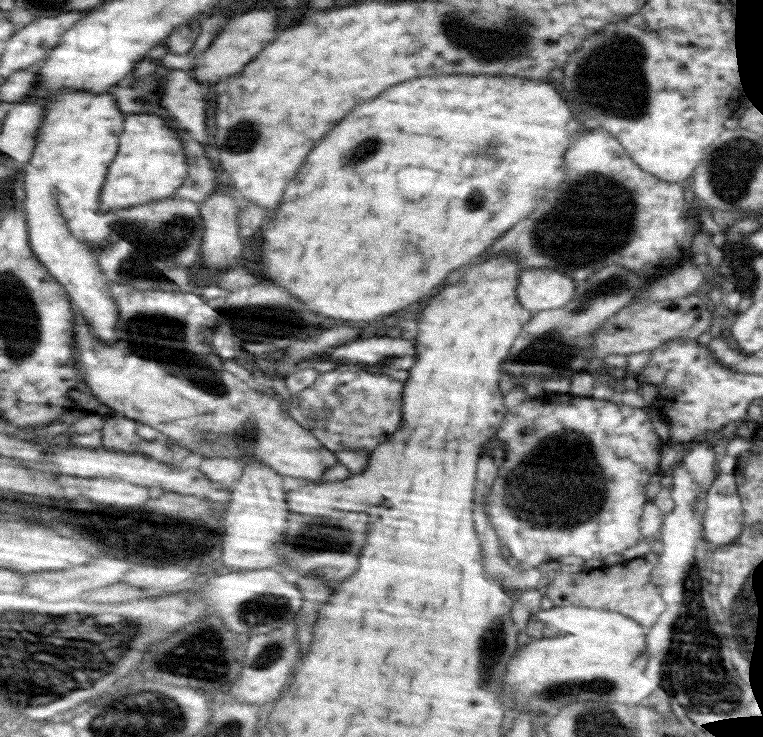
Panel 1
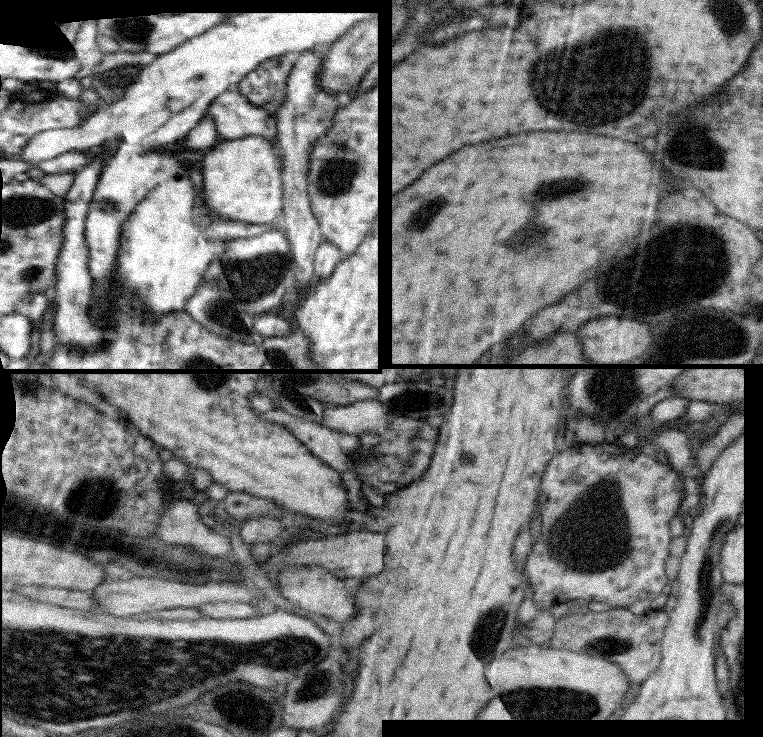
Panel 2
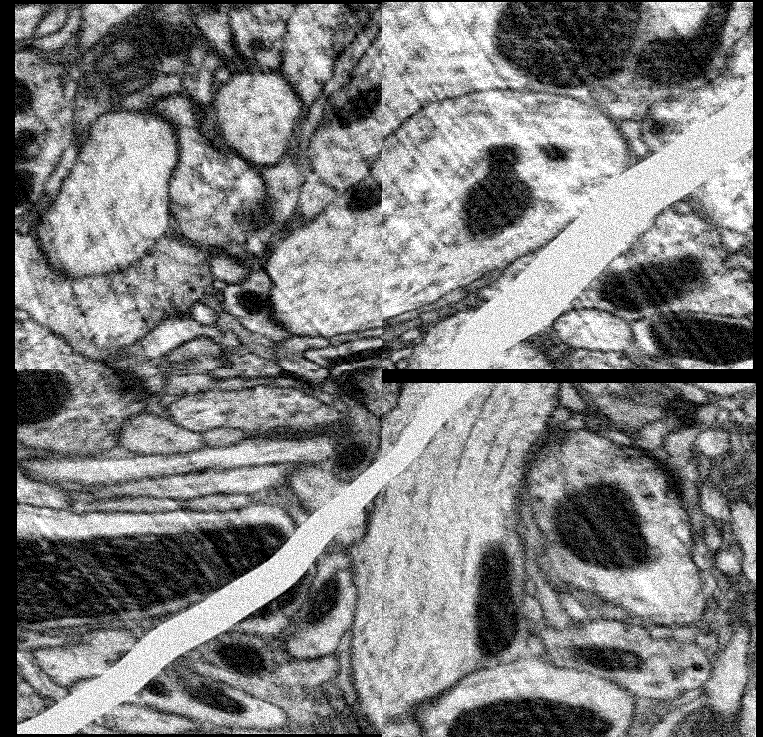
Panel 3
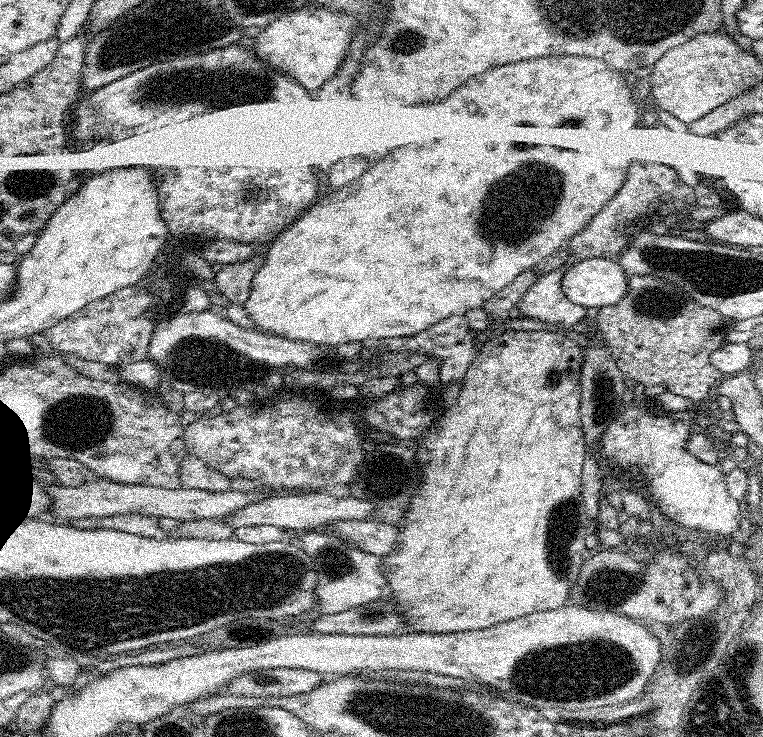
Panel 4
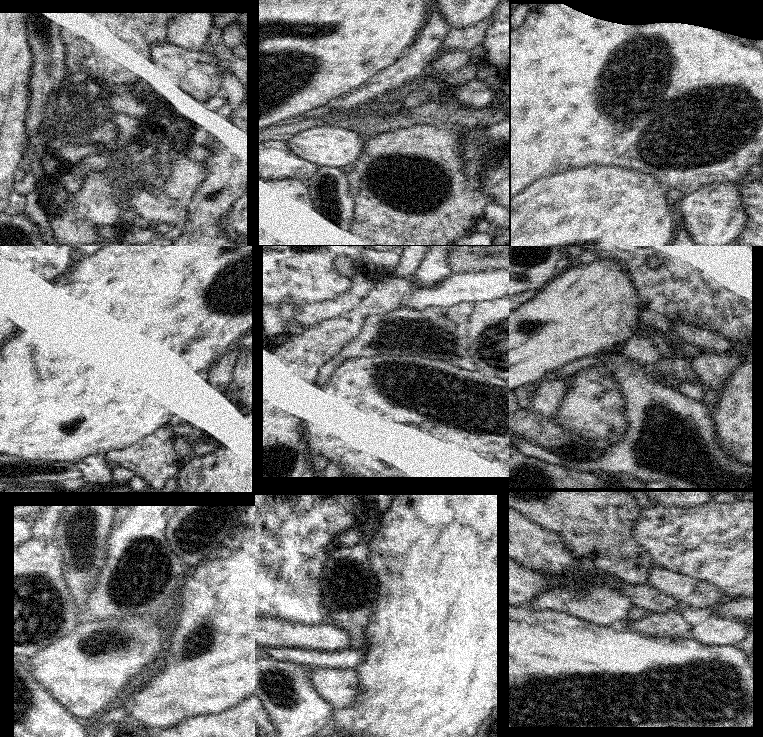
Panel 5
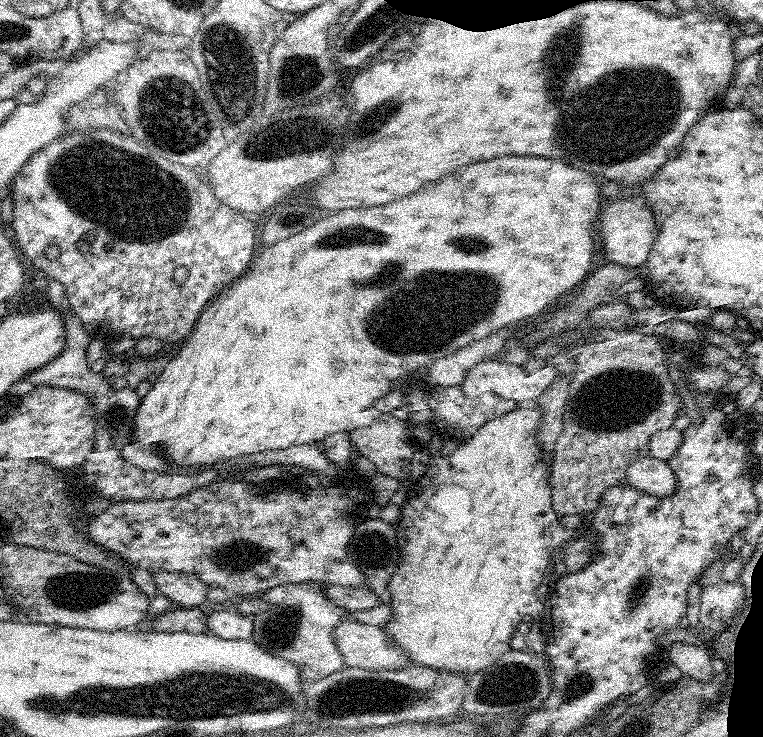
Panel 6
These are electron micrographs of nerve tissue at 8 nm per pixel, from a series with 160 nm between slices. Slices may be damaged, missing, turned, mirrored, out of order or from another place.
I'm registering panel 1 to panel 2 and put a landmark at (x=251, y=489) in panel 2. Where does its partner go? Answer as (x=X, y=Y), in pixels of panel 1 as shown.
(x=206, y=446)

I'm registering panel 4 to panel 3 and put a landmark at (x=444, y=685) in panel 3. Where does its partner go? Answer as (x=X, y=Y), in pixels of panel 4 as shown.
(x=510, y=629)

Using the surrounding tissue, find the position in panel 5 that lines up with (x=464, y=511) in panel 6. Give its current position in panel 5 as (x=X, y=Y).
(x=454, y=525)

